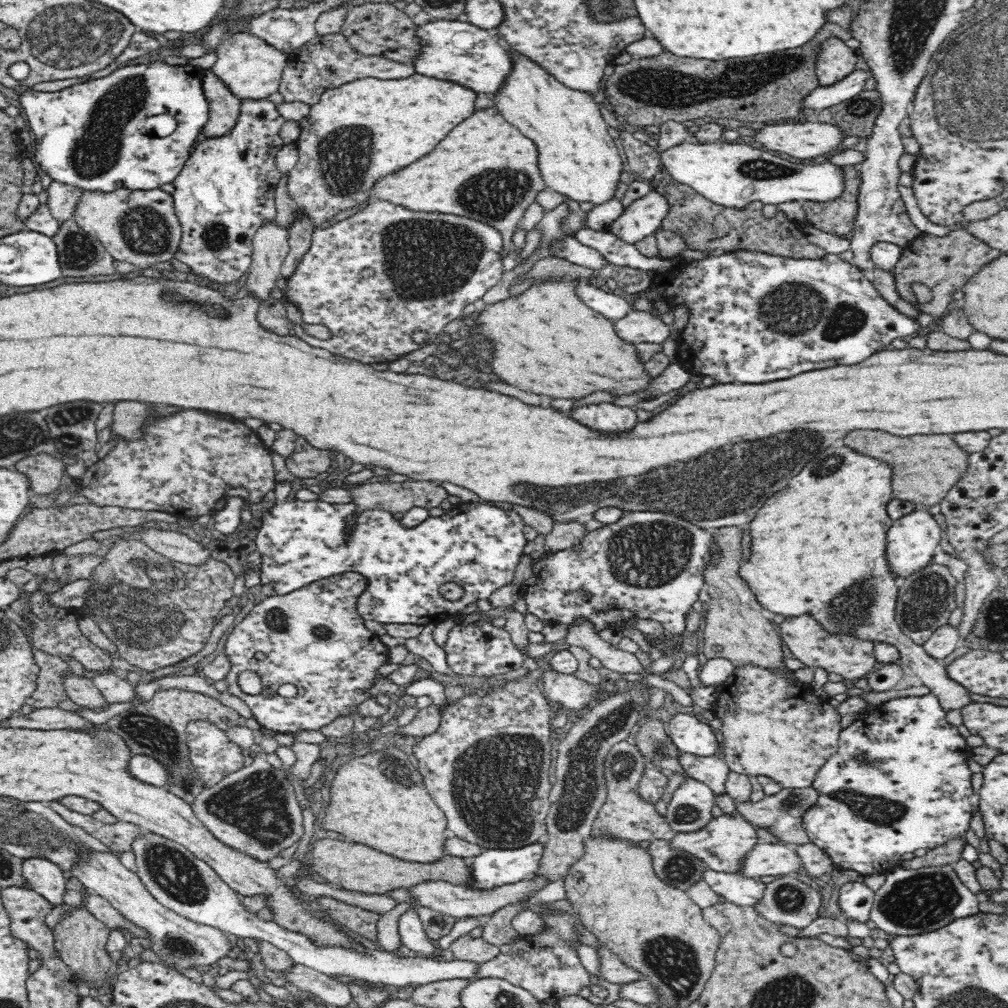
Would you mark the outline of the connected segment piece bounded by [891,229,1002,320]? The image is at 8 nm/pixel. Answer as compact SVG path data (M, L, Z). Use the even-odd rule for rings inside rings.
M963 229L950 231L946 236L922 233L903 246L902 256L891 272L902 300L915 306L920 313L940 320L946 314L947 305L950 304L954 292L962 289L968 278L974 276L984 264L992 262L994 258L1002 256L1001 254L1000 250L990 248L984 242L968 235ZM915 283L923 284L931 290L933 297L930 302L918 302L912 289Z

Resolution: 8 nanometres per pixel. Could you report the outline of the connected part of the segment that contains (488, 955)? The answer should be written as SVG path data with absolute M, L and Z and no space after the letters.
M466 933L452 939L449 949L457 960L472 960L473 962L489 962L498 956L500 947L490 944L484 937L472 937Z

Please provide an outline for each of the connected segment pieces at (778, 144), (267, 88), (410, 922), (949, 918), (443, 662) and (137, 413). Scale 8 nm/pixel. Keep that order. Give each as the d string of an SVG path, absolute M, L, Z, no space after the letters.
M817 120L790 123L764 123L751 136L762 149L771 153L782 153L794 161L812 160L834 150L845 134L839 128L829 124L820 124Z
M239 31L226 38L216 50L217 60L212 66L212 72L222 81L240 100L245 98L266 99L269 94L278 90L281 76L290 55L264 39Z
M408 909L399 918L398 932L402 944L406 944L410 950L419 952L422 957L430 957L437 952L435 943L432 944L429 938L426 938L423 924L419 914L412 909Z
M953 863L908 870L898 866L886 874L886 882L874 893L869 918L888 934L914 936L980 912L979 901L977 895L962 882Z
M429 620L423 624L422 632L412 638L403 638L402 644L410 653L411 659L425 658L434 670L442 674L449 671L444 647L439 646L432 636L436 623Z
M120 402L114 410L114 420L111 424L113 437L96 451L96 456L104 458L112 450L117 440L135 439L141 437L139 428L148 418L148 406L140 402Z

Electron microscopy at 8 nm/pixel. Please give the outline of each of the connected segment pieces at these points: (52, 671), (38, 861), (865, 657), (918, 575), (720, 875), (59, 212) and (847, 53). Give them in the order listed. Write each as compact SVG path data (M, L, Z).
M33 649L33 657L40 667L36 689L28 699L33 709L54 708L68 699L64 691L64 674L70 674L68 665L60 655Z
M44 857L23 858L21 862L28 888L40 893L54 906L63 904L64 876L60 865Z
M807 614L796 618L785 618L778 629L786 646L791 650L795 658L803 662L805 666L826 669L829 674L834 673L844 677L844 680L849 684L854 679L861 679L868 676L872 672L872 667L877 662L873 653L874 642L858 640L857 638L844 636L843 634L830 636Z
M931 562L899 581L895 619L900 630L918 646L923 646L934 630L948 624L950 613L957 607L954 599L956 582L950 567Z
M706 869L702 879L718 893L718 896L725 896L728 902L738 906L756 907L756 904L765 895L766 884L764 882L738 876L734 872L727 873Z
M52 181L47 189L47 204L52 215L61 222L72 221L74 208L78 205L83 191L80 187L74 185Z
M836 36L821 42L815 54L815 74L819 84L822 86L834 84L854 71L854 65L858 60L857 52Z

